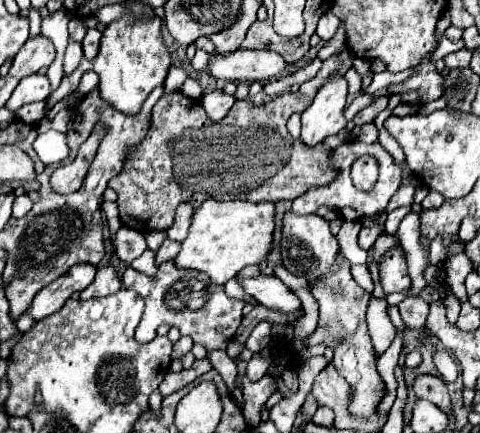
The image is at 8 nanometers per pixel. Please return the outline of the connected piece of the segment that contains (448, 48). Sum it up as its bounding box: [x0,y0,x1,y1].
[434,36,464,62]

